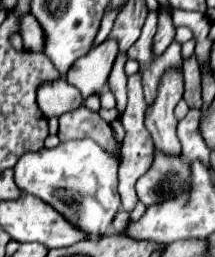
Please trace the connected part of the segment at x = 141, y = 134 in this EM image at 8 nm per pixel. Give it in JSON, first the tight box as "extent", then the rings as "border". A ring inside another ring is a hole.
{"extent":[118,71,154,211],"border":[[[138,71],[136,75],[128,77],[128,107],[122,115],[122,125],[126,129],[126,139],[124,139],[124,147],[122,147],[122,163],[120,163],[120,171],[118,171],[118,177],[120,177],[120,185],[118,185],[118,193],[122,197],[122,209],[124,211],[132,211],[138,203],[138,197],[136,197],[136,191],[134,191],[134,185],[136,181],[144,175],[144,171],[148,171],[148,167],[152,165],[152,159],[154,159],[154,143],[152,143],[152,137],[148,135],[148,129],[144,127],[144,115],[146,115],[146,101],[144,101],[144,89],[142,89],[142,73]]]}

